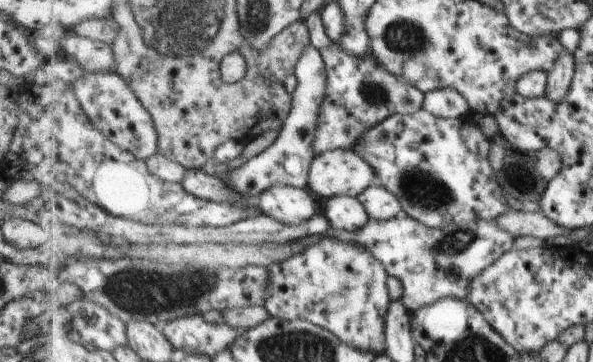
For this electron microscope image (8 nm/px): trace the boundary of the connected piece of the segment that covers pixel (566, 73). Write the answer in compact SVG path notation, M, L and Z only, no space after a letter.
M563 52L557 59L555 68L548 72L547 92L545 96L559 104L570 91L575 76L575 55Z

